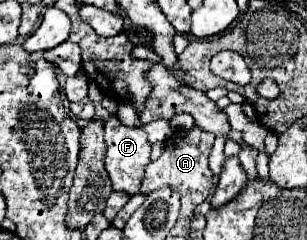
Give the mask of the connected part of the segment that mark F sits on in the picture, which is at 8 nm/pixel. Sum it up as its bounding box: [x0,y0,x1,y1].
[106,115,150,195]

